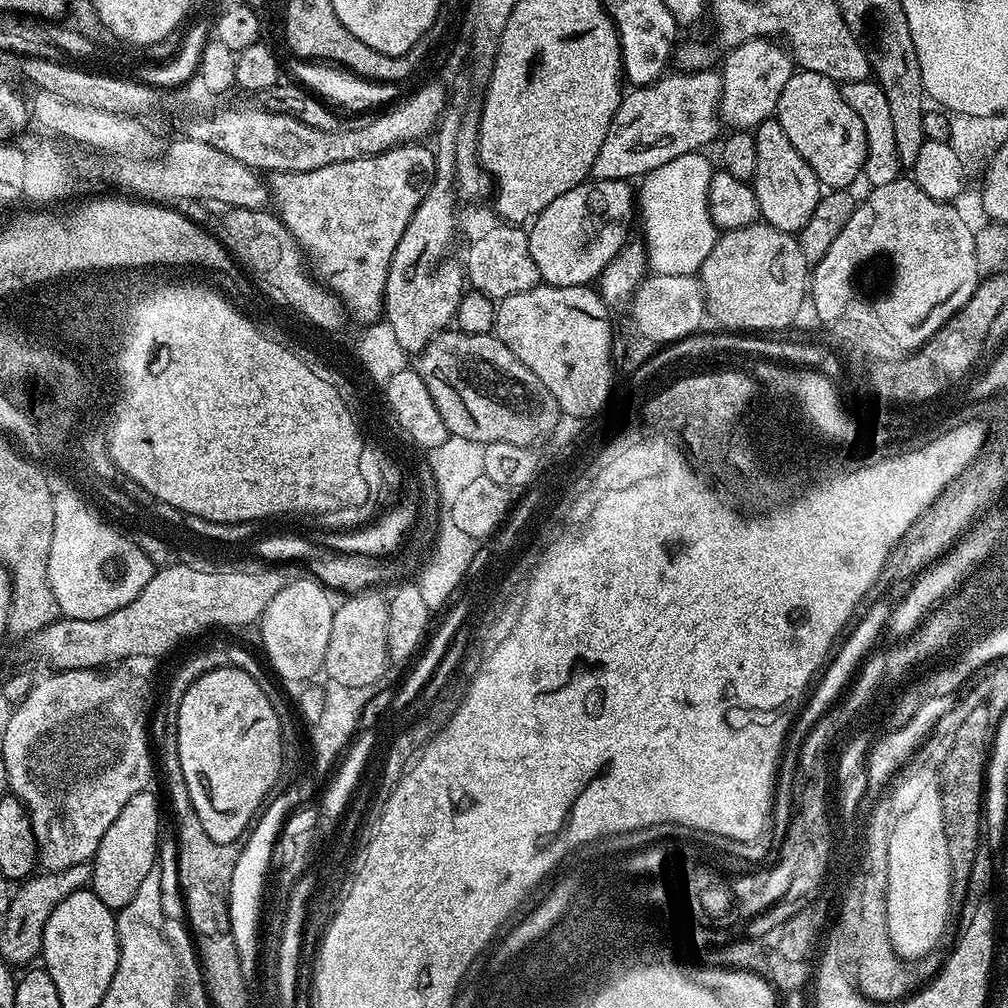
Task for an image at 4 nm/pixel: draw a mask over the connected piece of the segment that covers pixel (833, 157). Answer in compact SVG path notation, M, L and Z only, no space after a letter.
M796 70L782 89L774 119L786 130L786 138L794 142L794 150L806 158L825 189L848 190L856 179L861 179L866 162L866 130L862 130L862 118L842 98L837 81L817 72Z

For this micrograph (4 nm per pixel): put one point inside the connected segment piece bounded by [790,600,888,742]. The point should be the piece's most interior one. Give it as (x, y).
(832, 682)

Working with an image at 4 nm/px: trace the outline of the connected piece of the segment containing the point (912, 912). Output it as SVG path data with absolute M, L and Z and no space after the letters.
M934 790L928 792L928 796L920 796L916 800L916 808L908 812L908 816L900 817L900 828L896 828L896 836L892 836L892 872L888 875L888 887L883 893L886 902L886 918L888 919L888 937L894 946L894 950L903 960L923 960L931 956L941 943L940 933L944 931L944 904L948 904L948 852L944 852L944 832L940 821L940 796L935 796Z

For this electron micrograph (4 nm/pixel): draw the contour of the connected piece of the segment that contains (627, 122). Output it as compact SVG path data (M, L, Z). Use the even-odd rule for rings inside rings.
M676 70L676 73L665 74L647 86L636 86L632 93L621 99L618 110L610 122L610 130L606 130L606 138L602 138L602 146L598 149L598 158L594 158L590 176L593 180L627 180L632 176L643 178L649 172L658 170L658 166L666 166L674 158L687 152L698 152L707 149L707 144L721 135L722 119L720 117L720 95L723 92L721 73L714 70Z

